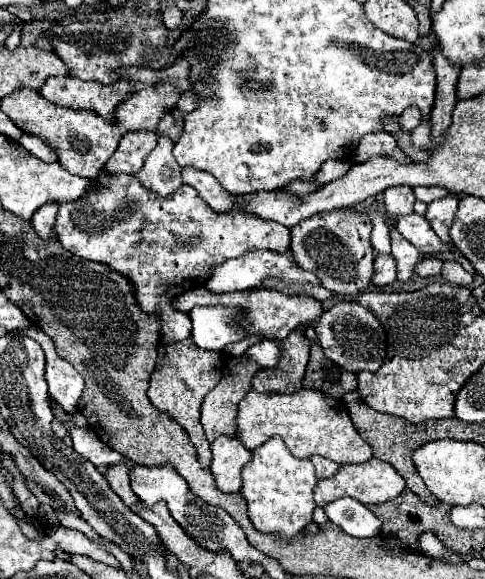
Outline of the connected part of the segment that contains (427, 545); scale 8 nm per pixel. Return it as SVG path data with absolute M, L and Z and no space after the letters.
M423 533L419 537L419 547L421 547L421 553L429 555L429 557L441 557L443 561L449 561L449 563L461 563L461 555L457 553L449 553L441 541L437 541L437 537L433 537L433 533Z

